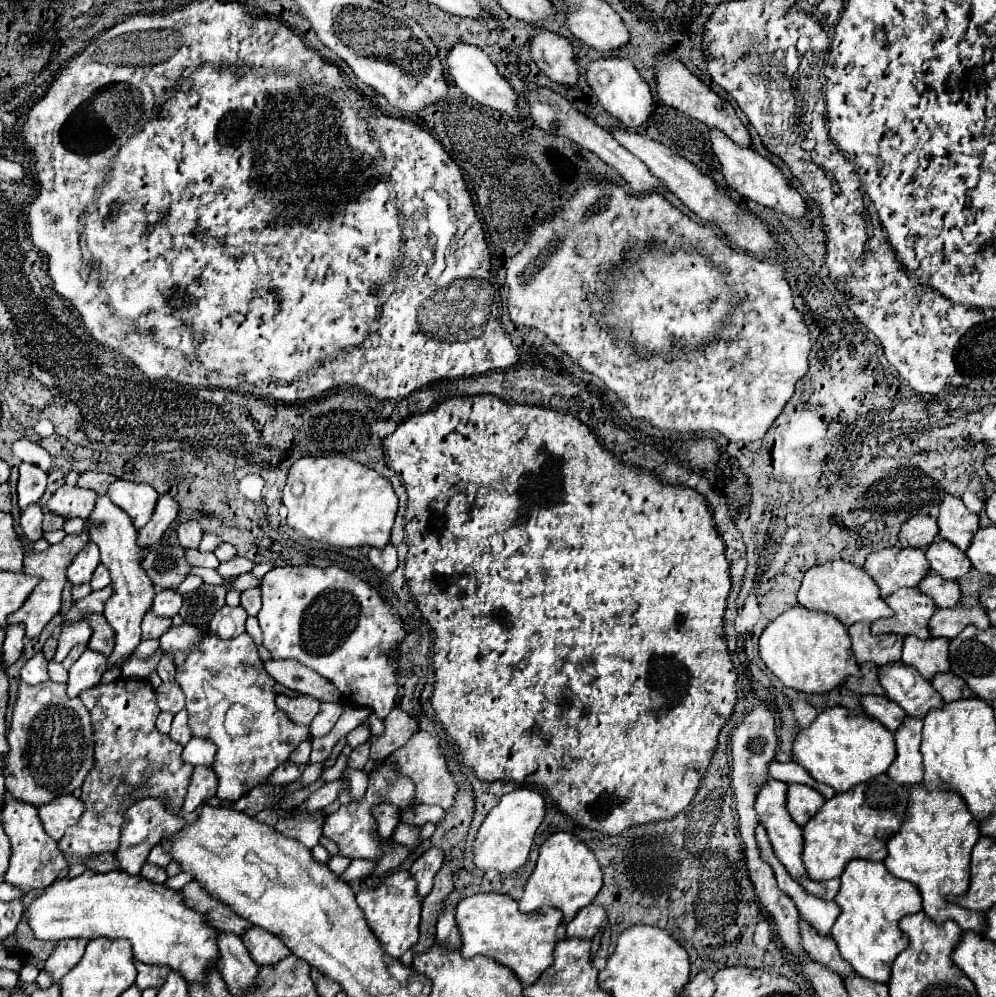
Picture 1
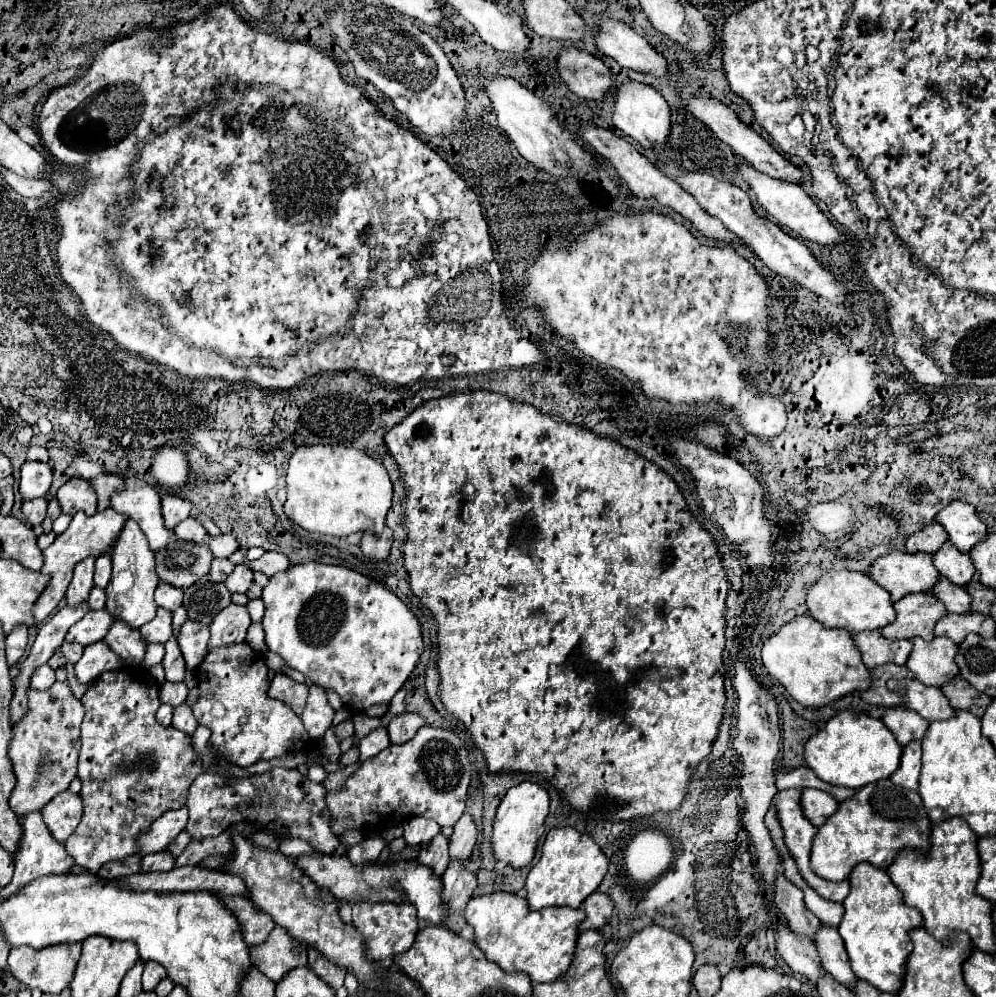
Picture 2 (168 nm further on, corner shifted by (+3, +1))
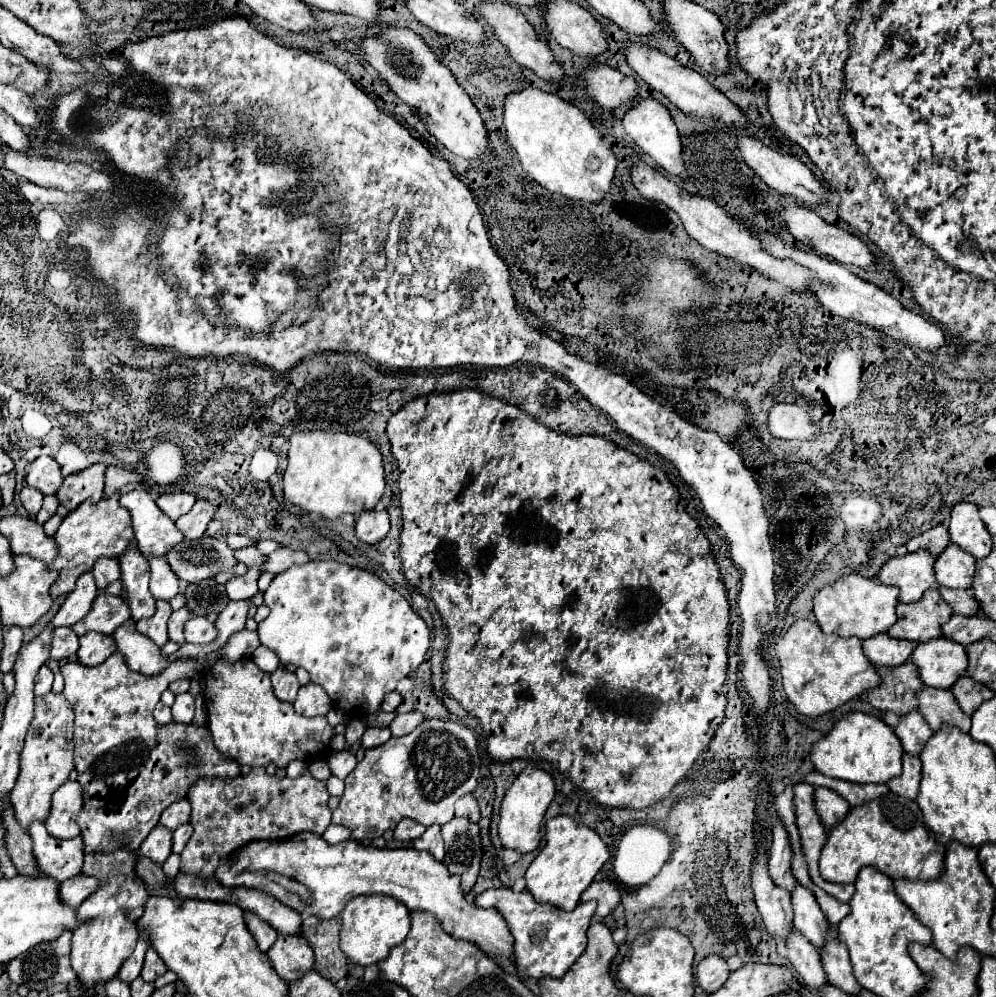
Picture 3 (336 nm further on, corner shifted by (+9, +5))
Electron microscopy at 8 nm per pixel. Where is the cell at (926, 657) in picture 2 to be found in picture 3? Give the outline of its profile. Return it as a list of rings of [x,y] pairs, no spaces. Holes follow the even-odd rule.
[[[948,638],[916,644],[912,662],[918,666],[922,682],[934,688],[952,688],[968,670],[968,654],[964,646]]]

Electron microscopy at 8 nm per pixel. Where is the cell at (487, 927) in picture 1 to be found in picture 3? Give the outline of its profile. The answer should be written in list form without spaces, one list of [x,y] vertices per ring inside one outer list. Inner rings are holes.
[[[510,888],[486,890],[478,894],[474,902],[480,908],[494,906],[504,916],[514,936],[516,970],[520,972],[522,978],[536,978],[536,980],[542,976],[562,978],[566,974],[566,970],[576,962],[576,958],[586,948],[586,930],[596,912],[596,902],[582,902],[576,910],[564,912],[552,904],[536,902],[528,890],[512,892]]]

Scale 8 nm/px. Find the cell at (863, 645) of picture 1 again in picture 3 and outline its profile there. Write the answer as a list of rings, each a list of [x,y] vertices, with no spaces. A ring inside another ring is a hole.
[[[878,634],[876,638],[868,638],[864,644],[864,654],[874,666],[902,666],[914,650],[914,642],[910,640],[894,640],[888,634]]]

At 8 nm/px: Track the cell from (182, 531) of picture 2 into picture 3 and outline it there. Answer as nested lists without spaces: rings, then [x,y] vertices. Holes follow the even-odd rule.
[[[196,500],[196,504],[192,506],[192,510],[184,516],[180,516],[176,520],[178,530],[188,538],[188,540],[196,540],[200,536],[204,536],[208,522],[214,518],[214,506],[208,500]]]

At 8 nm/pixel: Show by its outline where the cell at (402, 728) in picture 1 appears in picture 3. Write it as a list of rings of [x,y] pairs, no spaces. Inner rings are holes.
[[[408,712],[408,714],[398,714],[392,724],[390,724],[390,730],[392,730],[392,736],[404,736],[404,734],[410,734],[416,726],[420,726],[424,722],[424,714],[422,712]]]

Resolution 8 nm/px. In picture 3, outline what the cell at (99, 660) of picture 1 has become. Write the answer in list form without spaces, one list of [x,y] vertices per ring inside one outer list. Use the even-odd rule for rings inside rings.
[[[88,632],[80,636],[78,662],[84,666],[96,666],[96,664],[102,664],[114,650],[116,650],[116,640],[112,636]]]

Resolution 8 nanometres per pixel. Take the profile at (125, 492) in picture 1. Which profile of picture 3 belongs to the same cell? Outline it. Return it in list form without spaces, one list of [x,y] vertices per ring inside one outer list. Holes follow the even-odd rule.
[[[132,490],[128,494],[122,494],[120,506],[130,512],[138,550],[146,558],[164,556],[168,550],[184,540],[184,534],[164,512],[158,510],[156,502],[146,490]]]

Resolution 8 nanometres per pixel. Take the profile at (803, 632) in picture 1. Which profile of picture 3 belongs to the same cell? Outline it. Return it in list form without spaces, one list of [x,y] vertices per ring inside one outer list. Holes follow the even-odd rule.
[[[812,620],[794,622],[776,642],[776,656],[780,660],[782,686],[788,700],[794,704],[798,714],[810,718],[832,712],[848,700],[862,696],[866,690],[880,686],[882,682],[872,662],[864,656],[862,642],[858,638],[824,634]]]

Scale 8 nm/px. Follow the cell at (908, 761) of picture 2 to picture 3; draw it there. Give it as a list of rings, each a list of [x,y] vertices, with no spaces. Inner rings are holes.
[[[904,754],[904,770],[902,770],[900,778],[892,778],[892,782],[888,782],[888,786],[898,796],[916,800],[918,792],[920,792],[920,780],[922,780],[922,762],[920,762],[920,758]]]

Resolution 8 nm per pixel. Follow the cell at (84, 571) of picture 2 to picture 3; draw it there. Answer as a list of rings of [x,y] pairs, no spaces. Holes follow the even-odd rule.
[[[92,572],[88,574],[82,574],[76,582],[76,588],[74,592],[70,592],[62,604],[62,608],[58,610],[58,614],[54,616],[52,624],[54,626],[66,626],[66,628],[72,628],[78,620],[82,620],[90,608],[92,608],[92,602],[94,598],[98,596],[98,588],[94,584],[94,578],[92,578]]]

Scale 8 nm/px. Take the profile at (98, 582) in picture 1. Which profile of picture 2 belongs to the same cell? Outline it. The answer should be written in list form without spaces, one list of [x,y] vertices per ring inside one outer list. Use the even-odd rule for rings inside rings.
[[[98,556],[96,558],[96,570],[94,570],[94,584],[98,588],[104,588],[112,578],[112,562],[108,556]]]

